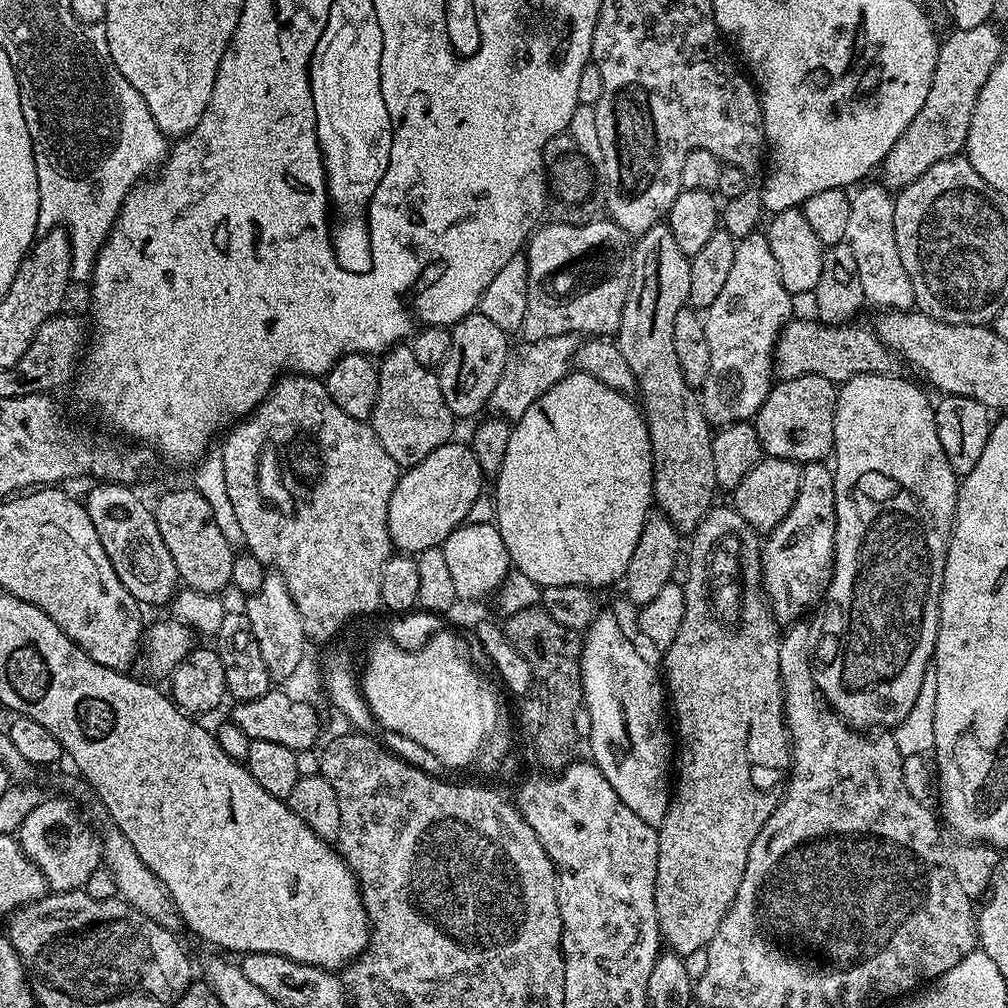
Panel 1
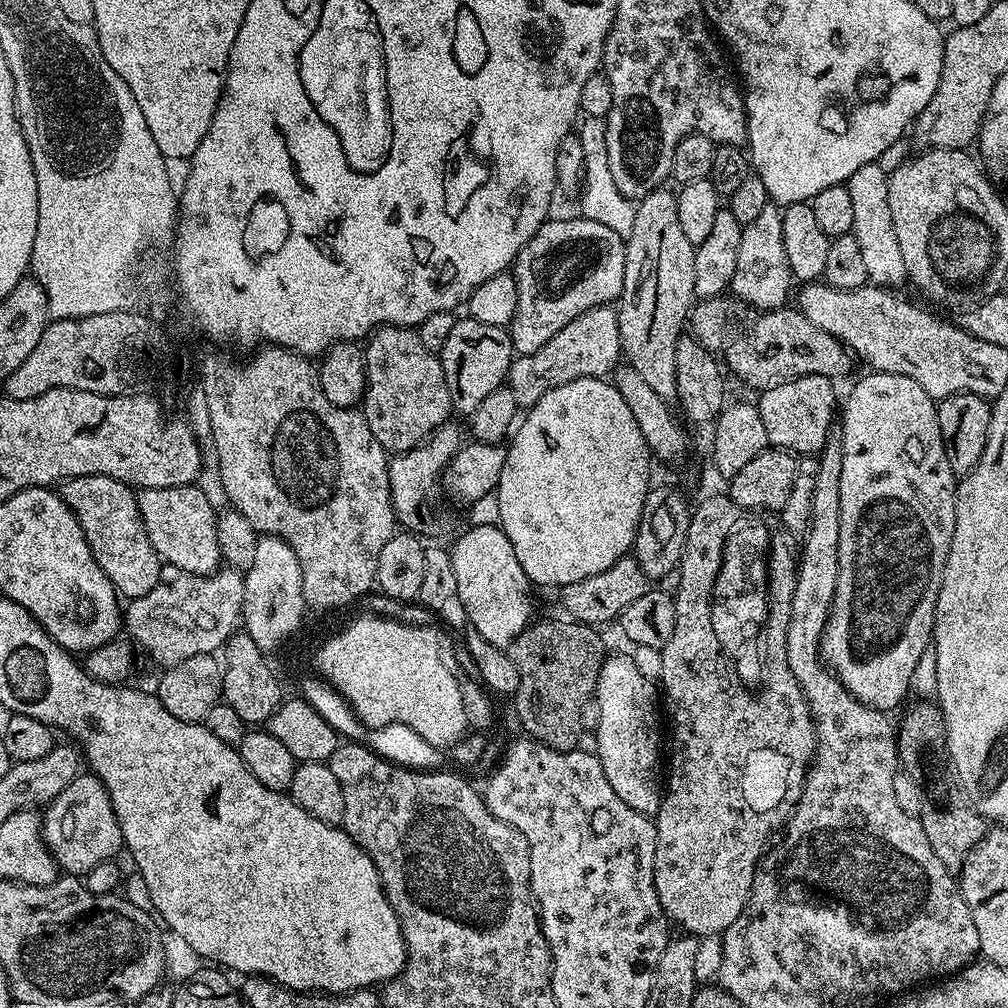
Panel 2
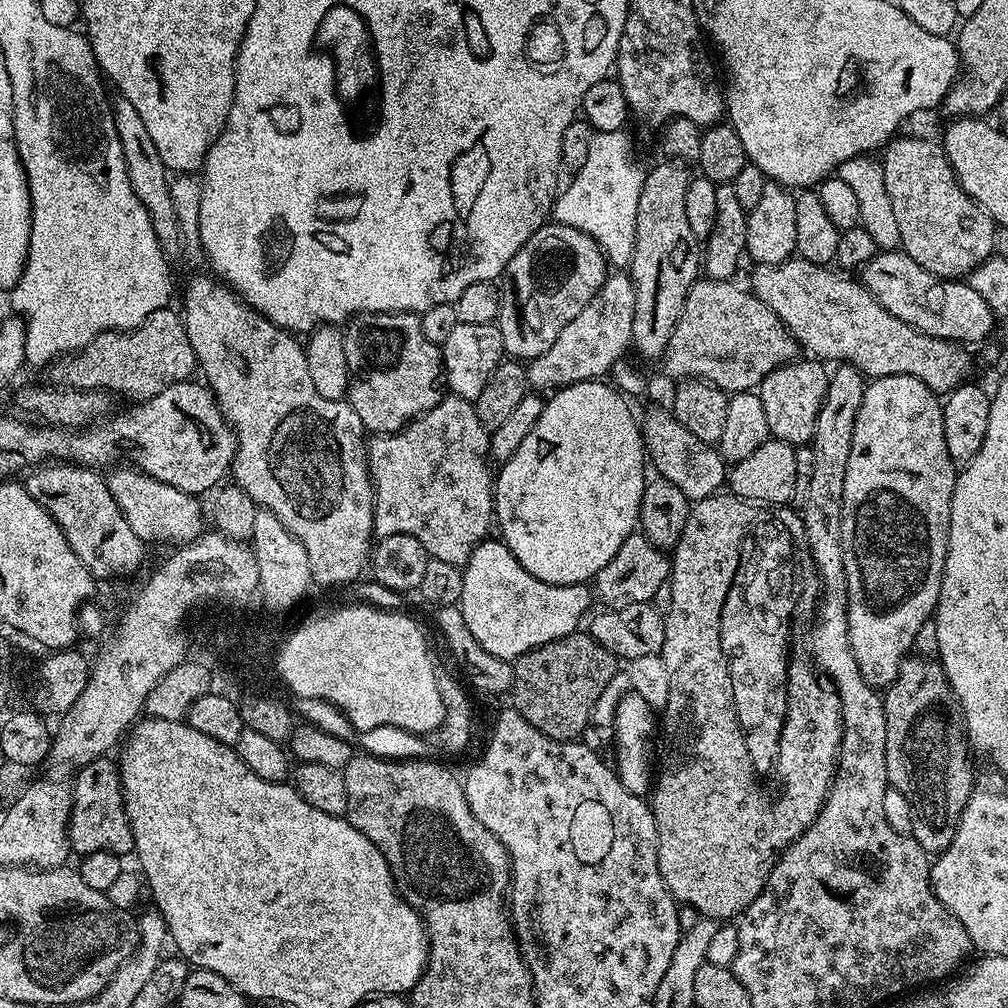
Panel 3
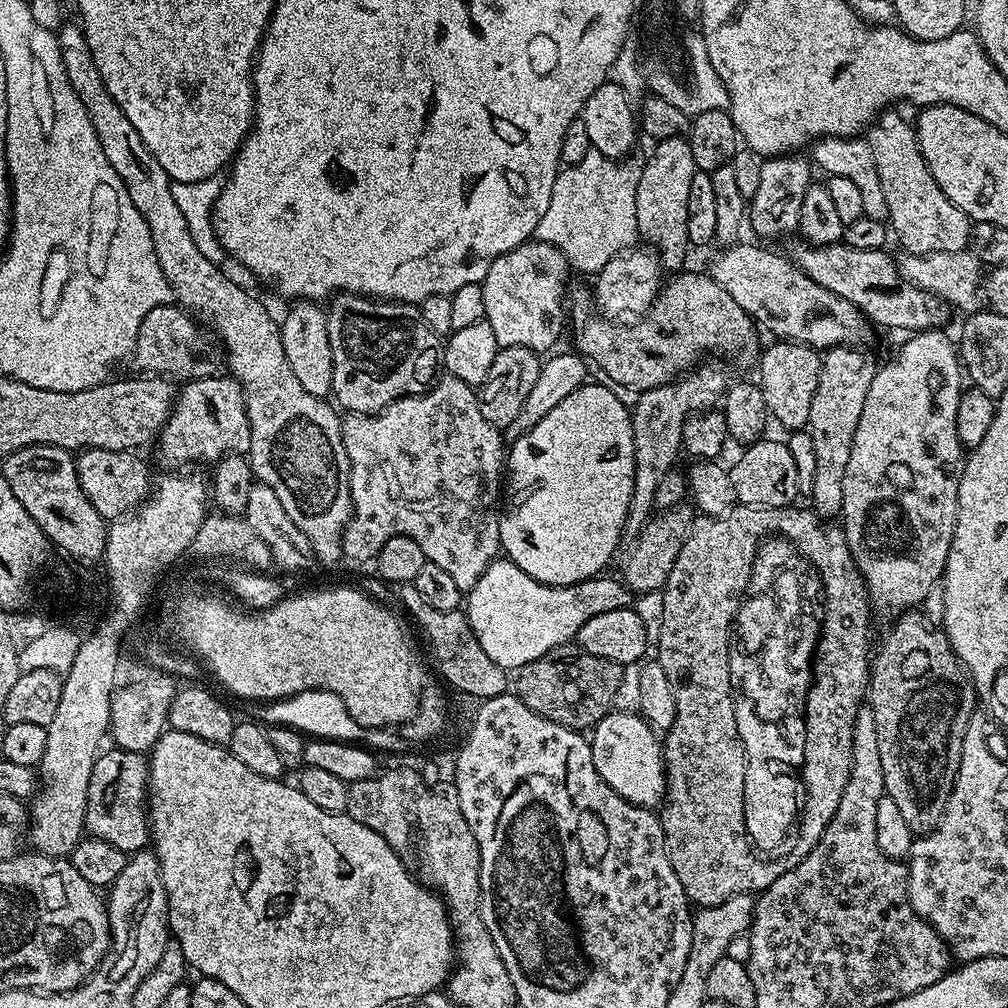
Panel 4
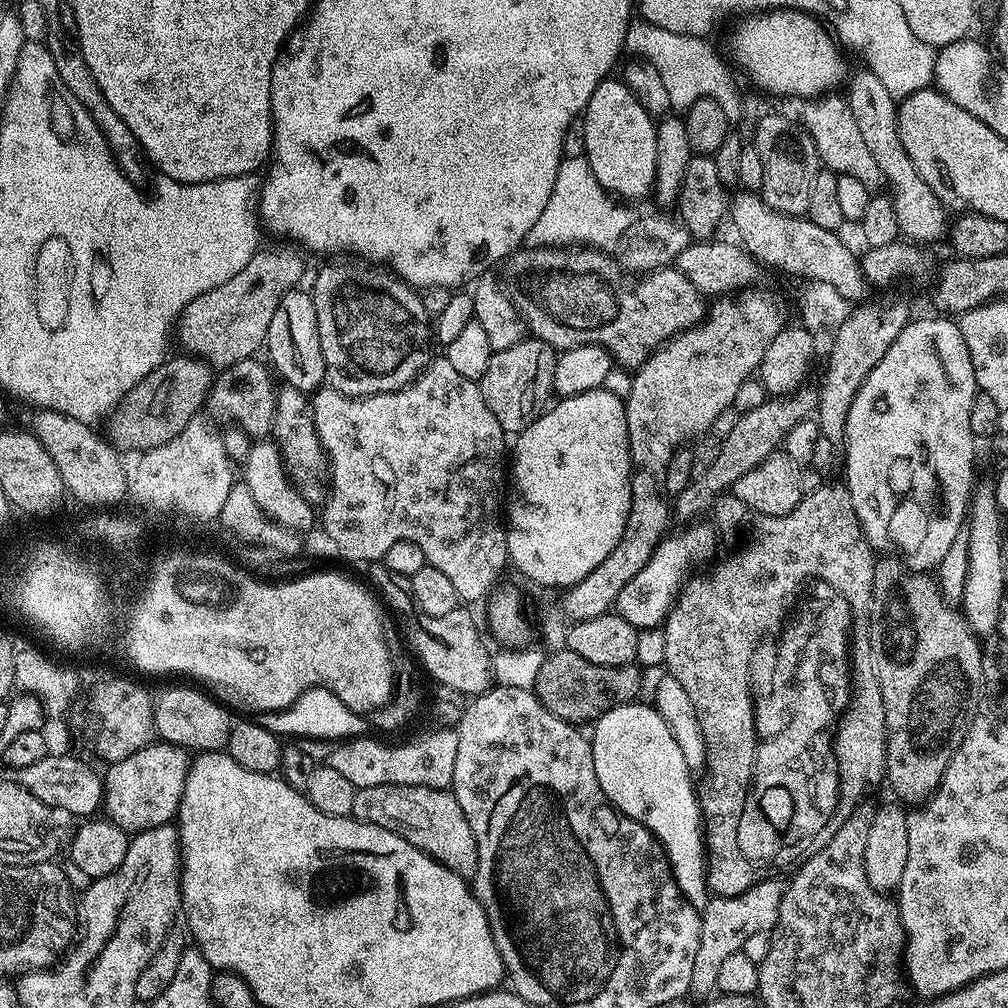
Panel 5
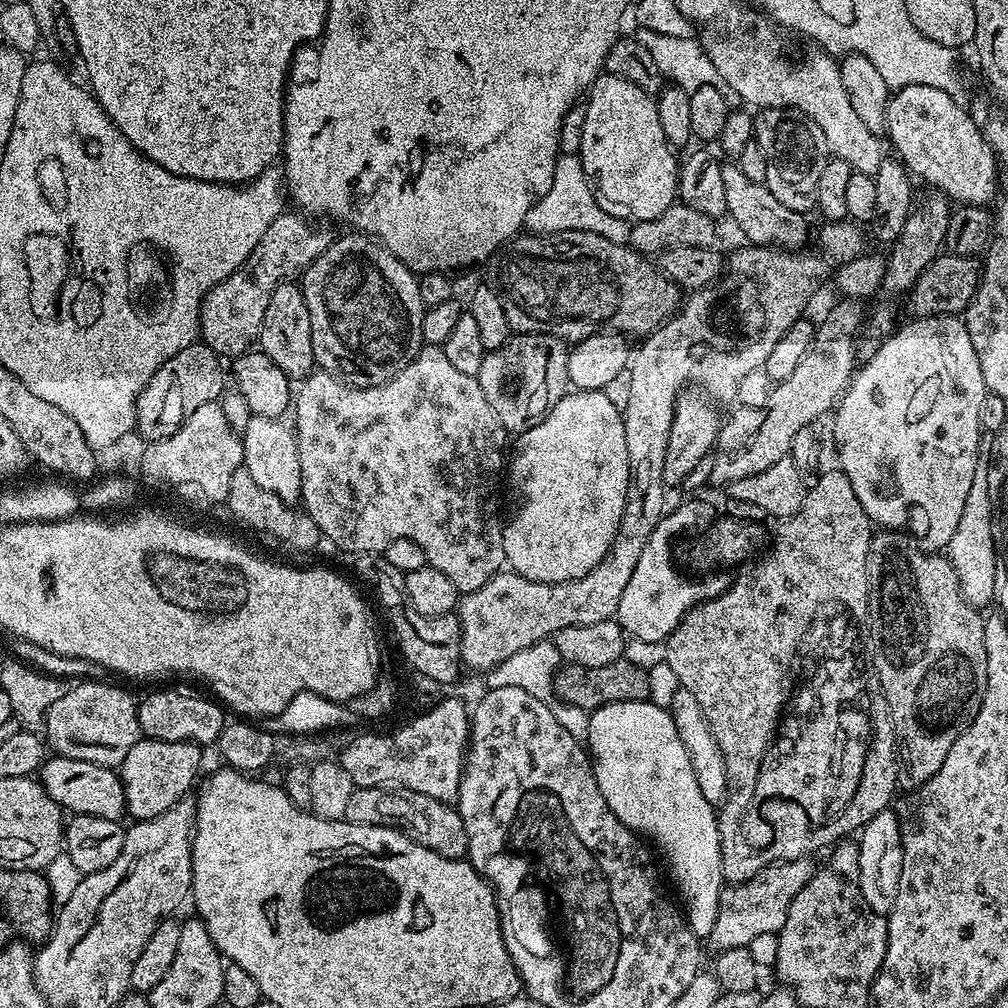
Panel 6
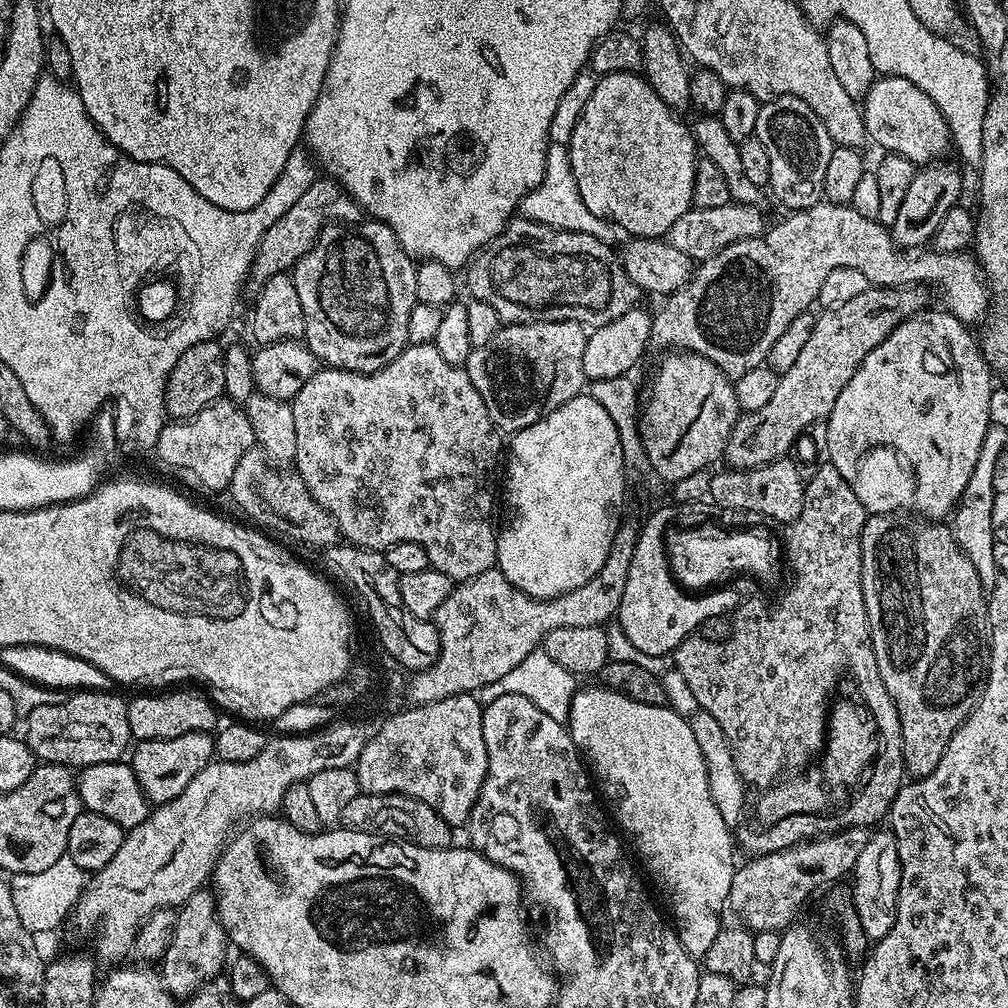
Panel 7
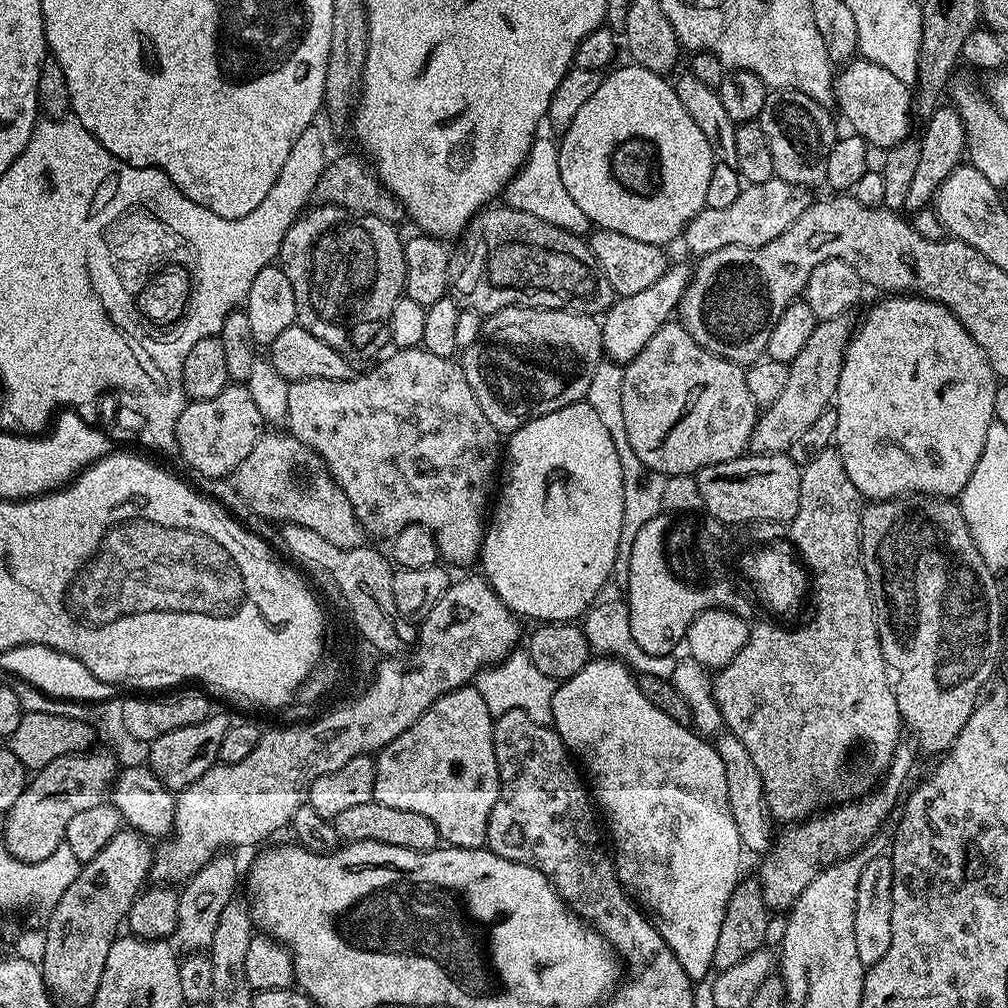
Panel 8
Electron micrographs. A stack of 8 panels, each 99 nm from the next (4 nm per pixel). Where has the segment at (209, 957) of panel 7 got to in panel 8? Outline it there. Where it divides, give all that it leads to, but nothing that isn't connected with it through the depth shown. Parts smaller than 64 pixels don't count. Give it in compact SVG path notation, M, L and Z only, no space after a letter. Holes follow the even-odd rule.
M221 854L212 857L212 860L202 870L198 870L179 889L180 901L178 902L178 926L175 939L180 940L179 947L185 953L196 954L201 950L211 949L214 942L214 930L218 930L218 920L222 910L237 895L236 883L241 883L242 872L236 865L232 854Z

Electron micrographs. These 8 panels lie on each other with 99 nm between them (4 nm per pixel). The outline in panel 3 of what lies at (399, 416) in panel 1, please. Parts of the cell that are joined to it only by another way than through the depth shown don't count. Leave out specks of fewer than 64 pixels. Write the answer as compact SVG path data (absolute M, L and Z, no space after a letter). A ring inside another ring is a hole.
M362 312L359 316L352 317L347 321L343 329L344 345L346 346L346 366L348 367L348 395L346 402L362 418L362 426L365 433L375 434L377 436L389 436L391 432L400 432L411 420L418 419L422 414L434 410L438 402L442 402L446 395L446 381L444 379L444 358L442 355L441 345L429 342L426 334L422 334L420 317L415 312Z

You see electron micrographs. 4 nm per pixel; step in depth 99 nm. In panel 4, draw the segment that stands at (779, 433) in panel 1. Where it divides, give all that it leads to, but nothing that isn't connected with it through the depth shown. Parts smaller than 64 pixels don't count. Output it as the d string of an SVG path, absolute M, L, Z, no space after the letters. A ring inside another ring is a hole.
M780 340L763 349L758 357L760 377L758 383L762 398L766 398L768 415L784 428L807 429L810 405L814 403L814 390L818 390L818 374L822 370L822 356L808 344L794 344Z

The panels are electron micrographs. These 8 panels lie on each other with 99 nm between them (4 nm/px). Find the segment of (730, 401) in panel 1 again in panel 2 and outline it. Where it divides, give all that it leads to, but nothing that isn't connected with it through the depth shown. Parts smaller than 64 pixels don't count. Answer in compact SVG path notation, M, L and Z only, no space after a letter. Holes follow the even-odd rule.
M770 202L766 210L762 210L762 214L754 218L754 222L742 227L742 246L738 246L738 270L734 270L730 289L731 295L741 305L753 304L756 310L771 310L785 307L789 303L788 291L794 285L794 277L790 262L786 262L786 245L782 242L783 217L783 211Z

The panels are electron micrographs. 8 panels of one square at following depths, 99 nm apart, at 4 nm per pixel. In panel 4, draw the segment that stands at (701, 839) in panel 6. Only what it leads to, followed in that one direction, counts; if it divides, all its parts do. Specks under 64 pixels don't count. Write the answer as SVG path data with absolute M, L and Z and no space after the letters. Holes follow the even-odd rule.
M613 710L597 722L590 736L594 766L602 782L626 798L626 802L655 809L666 795L662 744L652 725L643 716L632 712Z

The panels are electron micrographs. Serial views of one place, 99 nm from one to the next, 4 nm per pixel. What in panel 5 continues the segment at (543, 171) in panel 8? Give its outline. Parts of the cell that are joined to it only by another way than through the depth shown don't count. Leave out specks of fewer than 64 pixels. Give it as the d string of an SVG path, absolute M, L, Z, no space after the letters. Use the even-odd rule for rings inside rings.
M583 156L578 158L561 159L558 166L558 174L554 178L554 190L550 190L550 199L547 200L538 222L530 226L526 244L530 248L567 248L569 246L587 246L592 250L608 250L626 234L634 219L634 212L627 208L627 203L613 198L609 192L601 186L598 178L590 170L588 161Z

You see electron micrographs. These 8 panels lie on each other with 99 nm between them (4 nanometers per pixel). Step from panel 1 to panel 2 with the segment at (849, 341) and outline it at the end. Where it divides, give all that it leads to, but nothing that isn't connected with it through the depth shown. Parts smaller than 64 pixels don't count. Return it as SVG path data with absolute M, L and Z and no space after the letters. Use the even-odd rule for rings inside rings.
M728 298L699 301L690 313L690 332L702 347L719 354L727 371L732 371L748 388L773 388L803 376L837 378L846 375L854 365L853 357L838 338L826 334L826 330L818 330L795 307L761 311L757 315L760 317L749 324L736 317L735 307Z

